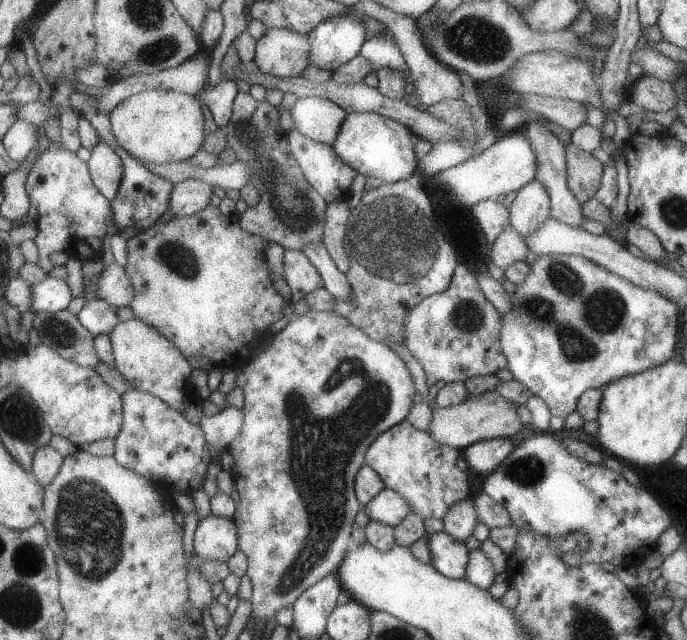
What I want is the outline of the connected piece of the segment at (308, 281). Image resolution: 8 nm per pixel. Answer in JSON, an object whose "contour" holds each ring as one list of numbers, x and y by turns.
{"contour":[[284,249,284,276,290,286,291,303,302,300,312,290,325,288,324,280,304,252]]}

